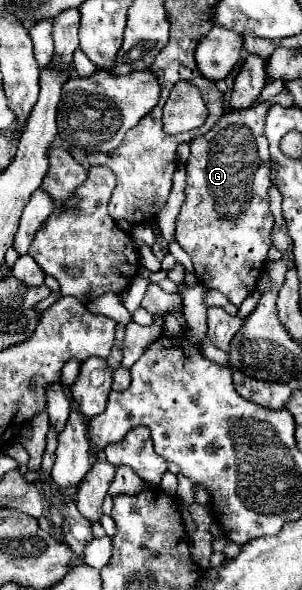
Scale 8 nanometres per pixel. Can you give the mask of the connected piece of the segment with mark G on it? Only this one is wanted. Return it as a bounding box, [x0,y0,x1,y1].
[175,103,271,305]

